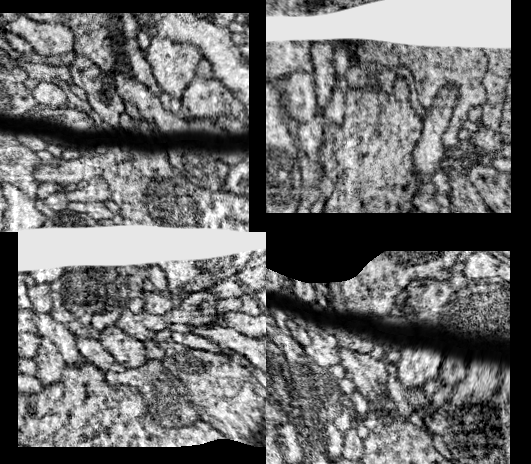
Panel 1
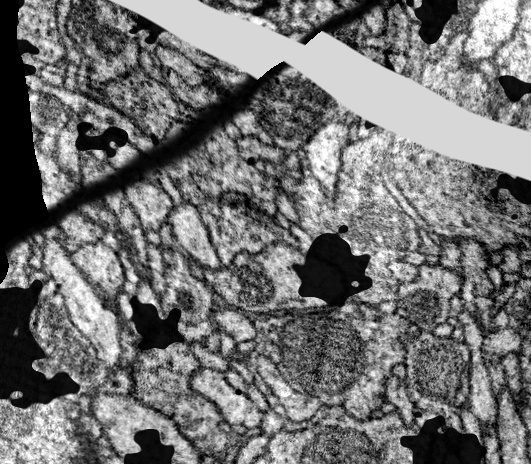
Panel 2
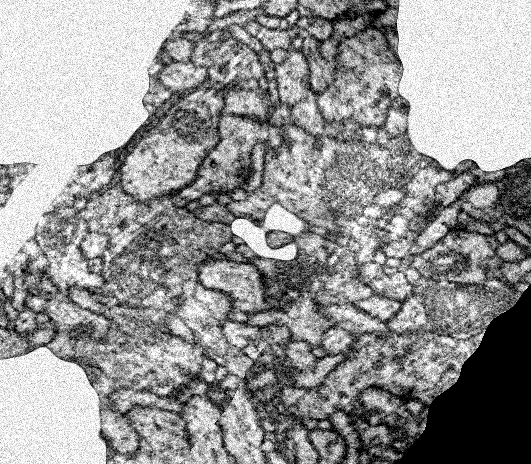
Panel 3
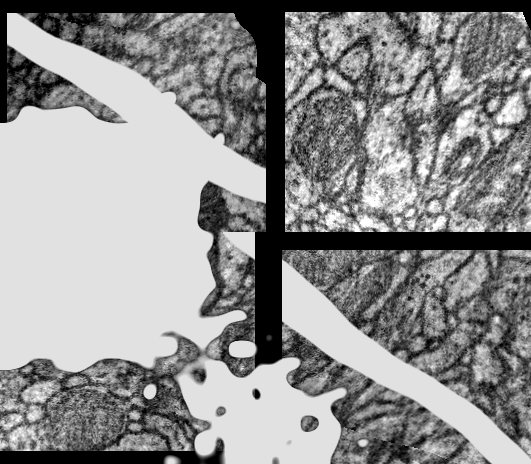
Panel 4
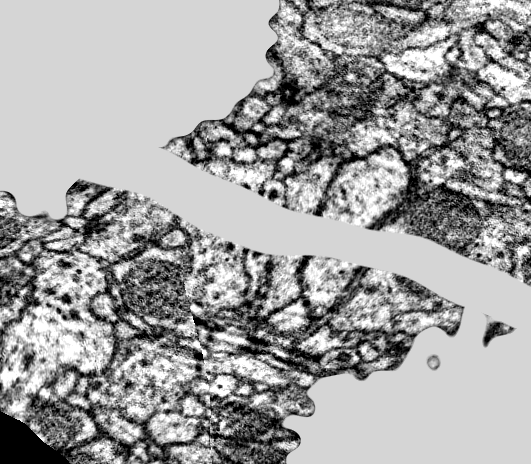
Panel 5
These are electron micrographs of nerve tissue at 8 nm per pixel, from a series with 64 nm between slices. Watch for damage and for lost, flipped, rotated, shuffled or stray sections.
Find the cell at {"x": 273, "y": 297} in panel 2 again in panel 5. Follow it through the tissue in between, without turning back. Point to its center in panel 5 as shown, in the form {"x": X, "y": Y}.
{"x": 363, "y": 190}

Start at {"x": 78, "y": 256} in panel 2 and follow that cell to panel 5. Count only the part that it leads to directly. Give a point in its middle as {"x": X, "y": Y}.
{"x": 223, "y": 385}

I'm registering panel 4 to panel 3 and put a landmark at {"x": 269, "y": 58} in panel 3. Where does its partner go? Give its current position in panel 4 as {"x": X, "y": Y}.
{"x": 459, "y": 370}

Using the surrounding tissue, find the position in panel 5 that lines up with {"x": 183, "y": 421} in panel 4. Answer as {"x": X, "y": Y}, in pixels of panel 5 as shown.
{"x": 456, "y": 82}

